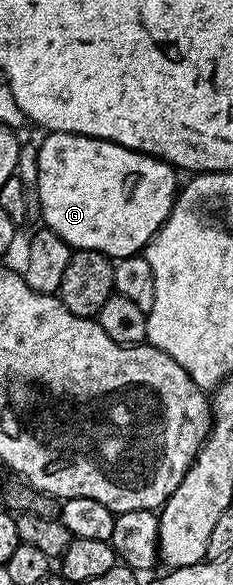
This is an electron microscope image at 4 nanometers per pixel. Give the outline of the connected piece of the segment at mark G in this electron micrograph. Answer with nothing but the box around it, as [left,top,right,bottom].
[37,131,177,260]

